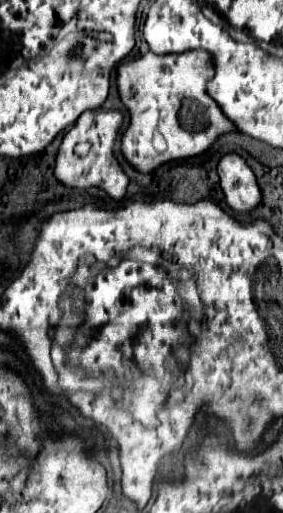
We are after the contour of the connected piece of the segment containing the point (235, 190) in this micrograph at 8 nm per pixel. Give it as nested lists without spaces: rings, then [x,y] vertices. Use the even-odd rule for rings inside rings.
[[[226,153],[220,157],[218,175],[226,203],[236,213],[246,213],[260,203],[260,187],[256,177],[238,153]]]

